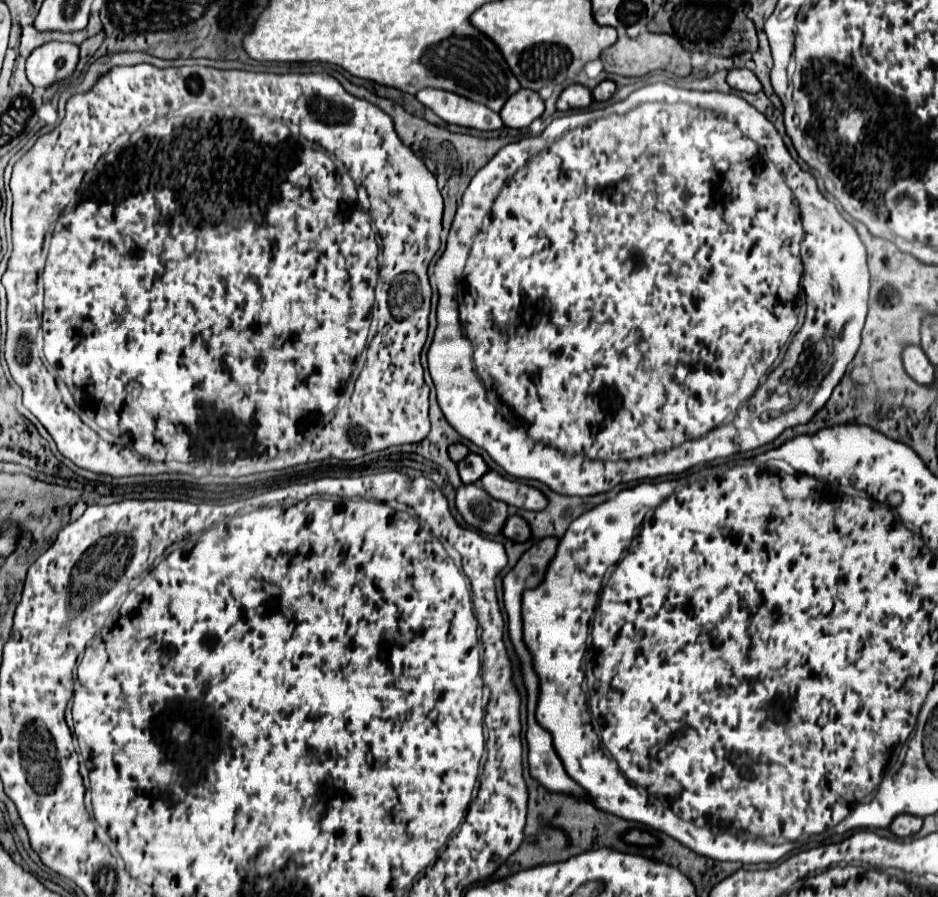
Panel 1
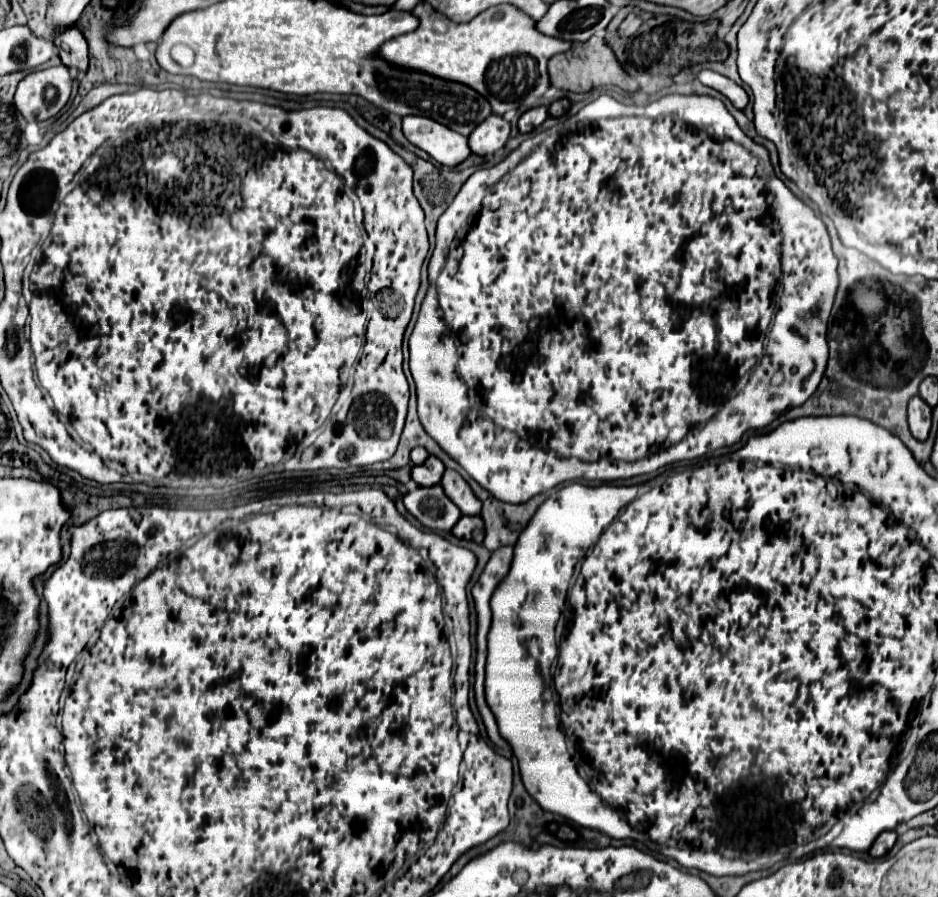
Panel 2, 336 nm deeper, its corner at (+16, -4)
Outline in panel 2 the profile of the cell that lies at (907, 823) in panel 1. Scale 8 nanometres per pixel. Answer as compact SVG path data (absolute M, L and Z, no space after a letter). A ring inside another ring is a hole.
M884 831L884 833L880 833L878 835L878 839L872 843L872 847L870 847L870 857L882 857L882 855L886 855L892 847L894 847L894 843L896 843L896 831Z

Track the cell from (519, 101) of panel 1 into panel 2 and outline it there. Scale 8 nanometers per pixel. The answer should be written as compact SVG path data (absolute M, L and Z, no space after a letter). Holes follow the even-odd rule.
M490 115L472 131L472 135L468 137L468 145L472 153L486 157L500 151L506 145L508 135L510 135L510 123L498 115Z

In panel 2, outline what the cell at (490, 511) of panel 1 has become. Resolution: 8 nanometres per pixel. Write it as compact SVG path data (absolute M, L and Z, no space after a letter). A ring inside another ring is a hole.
M440 485L418 487L416 491L406 493L402 503L410 515L434 531L450 531L462 517L460 509L444 495Z

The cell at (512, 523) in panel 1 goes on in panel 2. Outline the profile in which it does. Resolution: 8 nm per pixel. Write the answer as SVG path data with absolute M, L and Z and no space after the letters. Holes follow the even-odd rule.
M462 515L460 521L452 529L452 535L458 537L458 539L482 543L482 539L484 539L484 523L482 523L482 519L478 515L476 517Z

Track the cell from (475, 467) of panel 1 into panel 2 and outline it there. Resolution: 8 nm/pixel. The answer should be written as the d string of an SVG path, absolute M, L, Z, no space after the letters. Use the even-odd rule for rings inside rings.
M428 457L422 465L412 465L410 469L412 481L416 481L420 487L438 485L442 473L444 473L444 465L438 457Z

